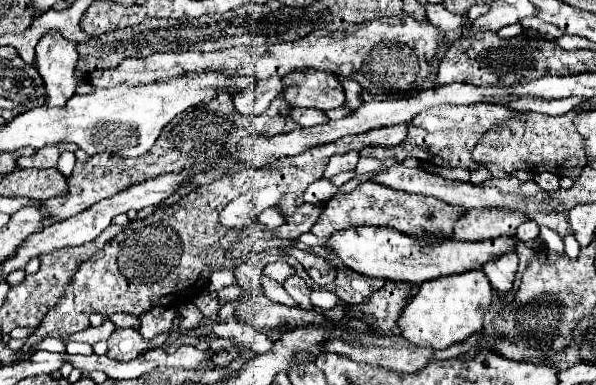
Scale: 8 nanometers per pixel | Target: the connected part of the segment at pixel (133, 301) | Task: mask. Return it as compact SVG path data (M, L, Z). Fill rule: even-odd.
M409 123L375 127L359 135L347 135L333 143L317 145L297 157L287 157L269 168L247 168L231 177L219 179L207 187L201 187L199 191L193 191L191 195L187 195L187 199L181 199L179 205L159 209L145 219L135 219L129 227L115 235L111 243L97 251L89 261L83 261L79 265L79 271L65 287L65 293L61 295L57 305L51 307L51 311L45 315L39 327L27 337L27 343L19 353L23 357L29 357L33 353L29 347L33 347L37 341L43 341L45 337L57 337L63 343L67 343L73 333L89 327L91 313L101 313L109 317L113 313L125 311L141 315L157 305L169 307L195 299L195 295L199 295L205 289L203 285L209 281L209 275L213 271L237 265L237 261L233 263L233 259L227 259L227 251L233 247L237 237L231 231L221 231L217 219L219 211L229 201L233 201L239 195L266 187L267 183L286 183L287 193L275 209L291 217L295 209L305 203L303 191L307 189L307 185L323 177L325 165L331 155L341 155L351 149L361 151L369 145L391 149L403 143L407 127Z

